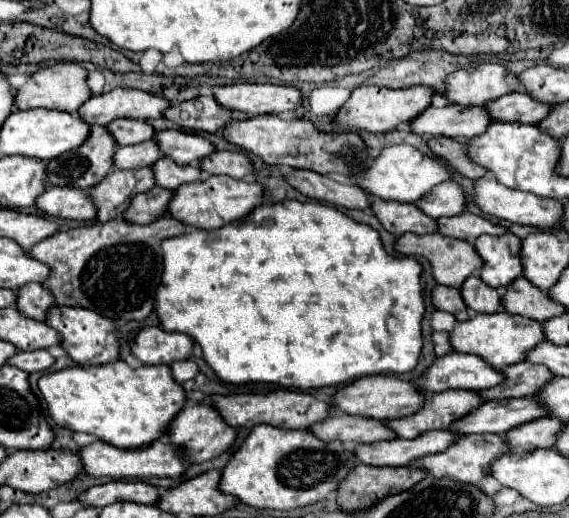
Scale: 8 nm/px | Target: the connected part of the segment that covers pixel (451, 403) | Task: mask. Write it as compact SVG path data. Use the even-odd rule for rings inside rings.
M446 390L430 394L418 412L406 418L386 420L384 424L394 430L398 438L414 438L422 432L446 430L454 420L476 410L480 404L480 396L472 390Z

